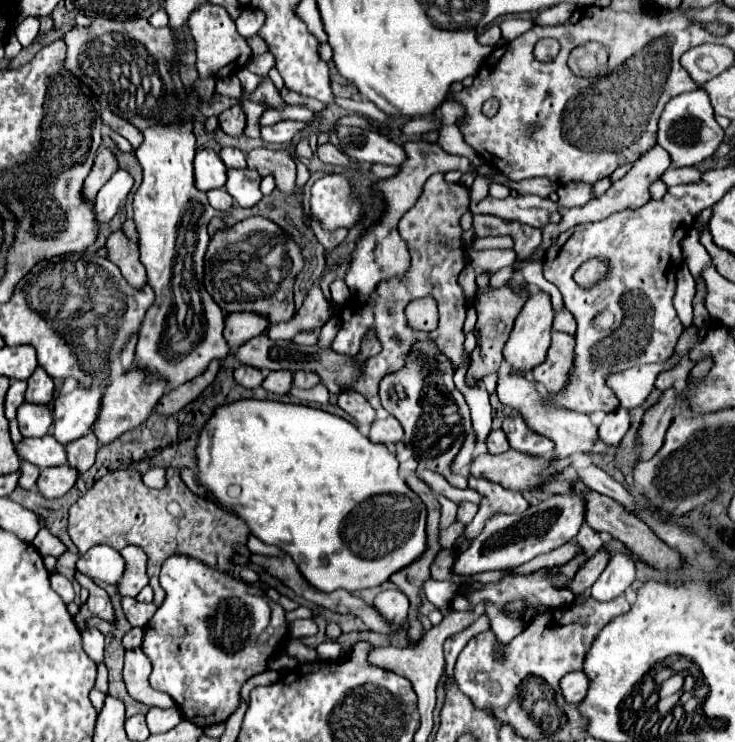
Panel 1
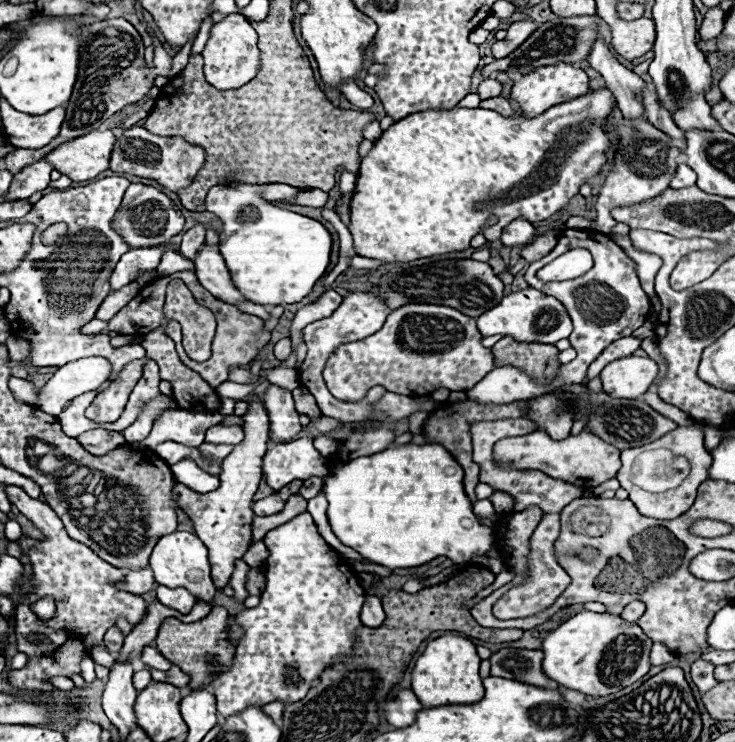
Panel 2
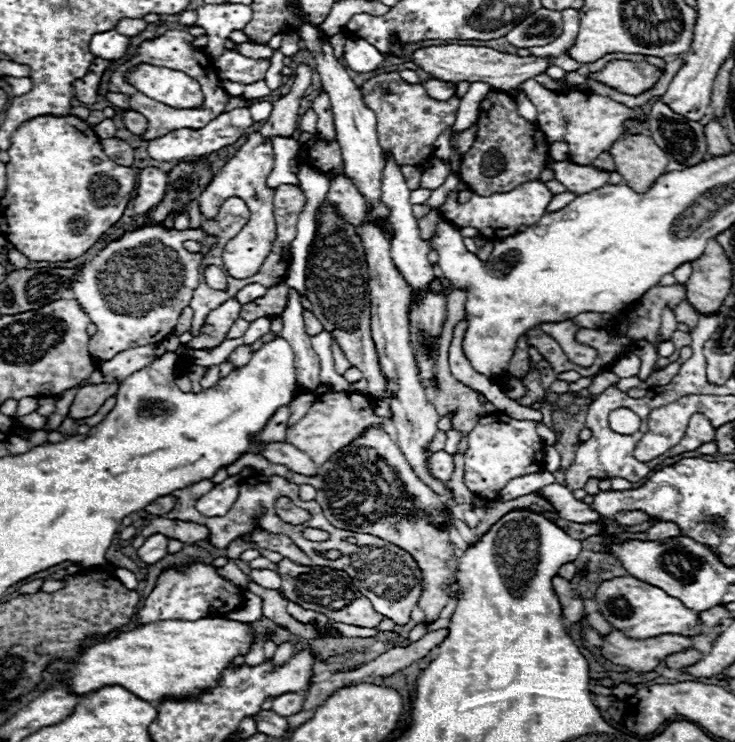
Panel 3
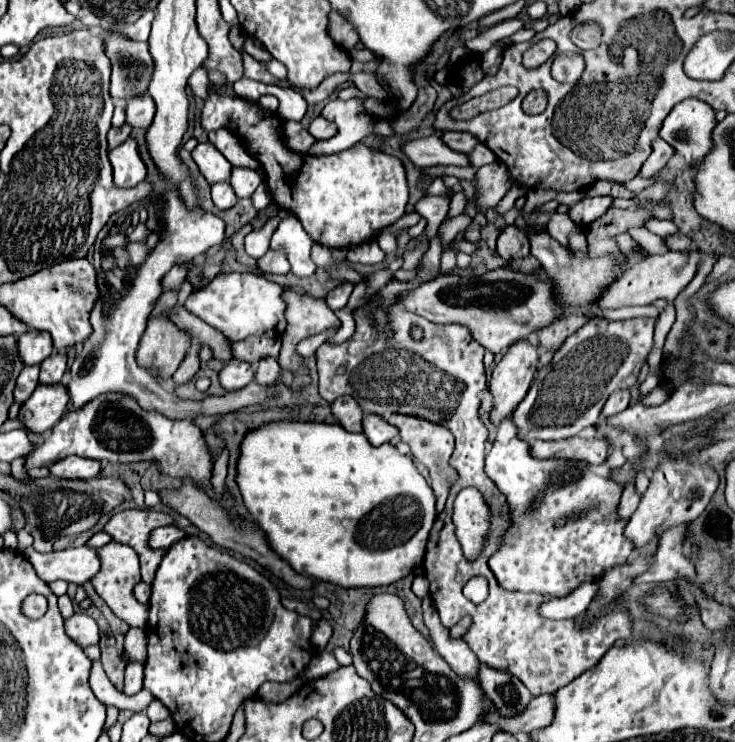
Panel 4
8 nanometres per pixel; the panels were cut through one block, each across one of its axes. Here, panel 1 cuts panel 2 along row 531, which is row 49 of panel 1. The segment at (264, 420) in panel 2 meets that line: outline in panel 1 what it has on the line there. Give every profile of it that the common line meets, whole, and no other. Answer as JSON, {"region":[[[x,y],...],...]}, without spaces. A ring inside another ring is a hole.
{"region":[[[202,4],[200,8],[196,8],[190,18],[188,18],[188,28],[190,28],[190,36],[194,40],[196,46],[196,68],[200,78],[212,76],[212,78],[222,78],[222,76],[230,76],[236,74],[238,70],[242,70],[248,60],[252,58],[252,50],[246,44],[246,38],[242,38],[236,30],[234,20],[230,18],[230,14],[222,8],[222,6],[212,6],[212,4]]]}

